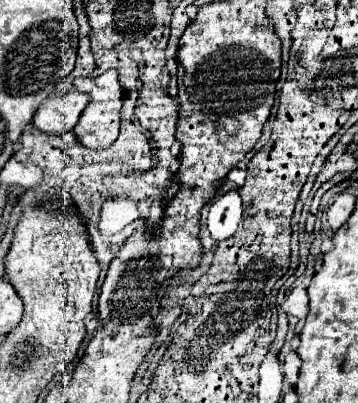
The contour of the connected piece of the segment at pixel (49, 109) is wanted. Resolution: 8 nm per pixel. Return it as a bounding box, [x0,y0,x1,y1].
[32,89,88,133]

